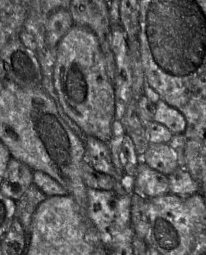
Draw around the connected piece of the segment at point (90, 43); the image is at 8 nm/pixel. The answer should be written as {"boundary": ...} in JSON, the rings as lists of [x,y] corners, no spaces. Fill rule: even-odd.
{"boundary":[[[74,25],[60,40],[53,66],[53,85],[64,114],[87,136],[108,143],[115,119],[115,93],[97,36],[89,28]]]}

